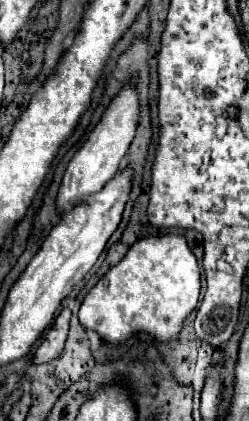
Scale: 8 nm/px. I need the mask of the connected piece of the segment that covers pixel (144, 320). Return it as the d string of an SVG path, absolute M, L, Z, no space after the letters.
M182 234L150 236L134 242L126 256L112 266L86 294L78 318L110 344L124 342L130 334L142 330L156 336L158 342L174 338L184 318L196 308L200 292L200 266Z

